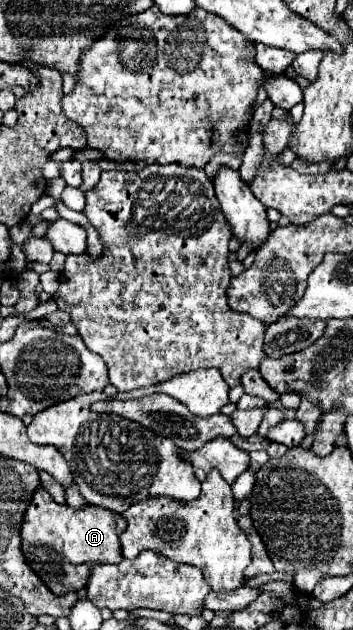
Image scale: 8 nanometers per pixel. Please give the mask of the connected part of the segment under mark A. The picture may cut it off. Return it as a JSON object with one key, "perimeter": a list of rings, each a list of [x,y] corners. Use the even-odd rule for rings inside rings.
{"perimeter":[[[38,487],[28,503],[20,527],[22,551],[32,571],[56,595],[78,591],[86,585],[90,569],[98,563],[120,563],[122,549],[118,535],[126,529],[126,519],[118,513],[100,507],[84,505],[72,509],[70,505],[56,503],[44,487]]]}

